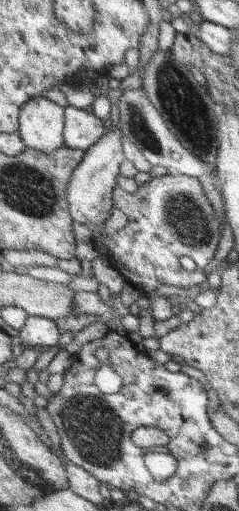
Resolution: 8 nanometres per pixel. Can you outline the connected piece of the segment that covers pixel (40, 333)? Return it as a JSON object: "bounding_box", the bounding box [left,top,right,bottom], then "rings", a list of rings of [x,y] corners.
{"bounding_box":[18,315,61,349],"rings":[[[32,315],[18,336],[26,347],[49,349],[60,341],[61,334],[57,320]]]}

